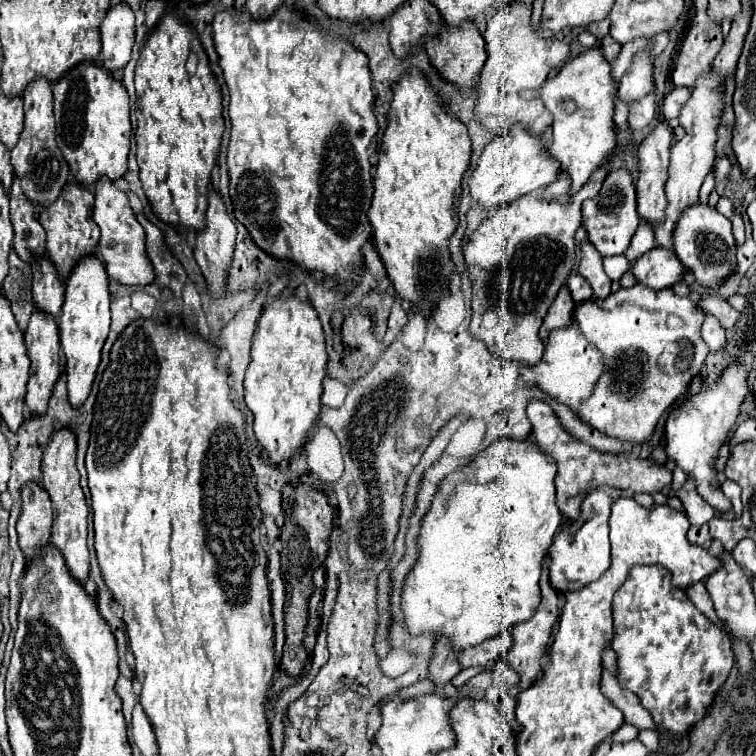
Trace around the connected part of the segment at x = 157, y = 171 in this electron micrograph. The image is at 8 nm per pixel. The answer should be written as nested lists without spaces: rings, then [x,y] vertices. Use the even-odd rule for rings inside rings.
[[[165,14],[159,24],[151,30],[141,58],[135,68],[135,88],[137,88],[137,164],[141,168],[141,184],[143,192],[159,220],[175,226],[181,232],[203,232],[205,228],[205,212],[207,212],[207,196],[211,170],[217,164],[221,136],[225,130],[221,116],[221,90],[209,68],[207,56],[201,48],[201,42],[195,30],[187,24],[181,24],[173,14]],[[187,56],[197,56],[197,74],[189,76],[185,70]]]

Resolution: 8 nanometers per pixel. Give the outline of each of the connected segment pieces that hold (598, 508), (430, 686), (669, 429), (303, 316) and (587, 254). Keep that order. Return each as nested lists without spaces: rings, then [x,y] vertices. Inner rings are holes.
[[[601,486],[595,488],[585,496],[581,502],[581,514],[577,520],[571,524],[563,526],[551,548],[549,548],[549,574],[551,574],[551,584],[559,592],[571,592],[587,586],[589,582],[597,580],[607,568],[609,568],[609,516],[611,516],[611,504],[623,496],[619,488],[613,486]]]
[[[424,679],[413,686],[404,688],[397,693],[397,696],[403,699],[415,698],[423,694],[433,693],[435,684],[428,679]]]
[[[733,360],[717,378],[717,382],[709,384],[703,388],[699,394],[687,396],[687,400],[679,406],[673,408],[667,424],[665,424],[665,444],[667,444],[667,456],[675,460],[679,468],[685,470],[685,474],[693,476],[697,480],[699,494],[719,512],[729,512],[731,502],[725,498],[721,488],[715,486],[715,476],[717,472],[711,468],[711,462],[725,442],[731,426],[735,424],[739,416],[739,408],[743,400],[749,394],[749,380],[747,380],[747,370],[739,360]]]
[[[295,296],[271,300],[257,322],[257,332],[251,348],[251,364],[245,374],[245,404],[253,414],[253,432],[257,444],[273,466],[279,466],[283,460],[291,460],[307,442],[307,434],[321,412],[321,384],[327,376],[327,360],[329,356],[325,350],[323,328],[315,308]]]
[[[585,238],[581,242],[581,260],[579,260],[579,274],[583,278],[589,280],[589,284],[593,286],[593,298],[595,300],[605,300],[609,296],[609,288],[611,288],[611,278],[605,274],[603,270],[603,260],[601,254],[593,248],[593,244],[589,244],[589,240]]]

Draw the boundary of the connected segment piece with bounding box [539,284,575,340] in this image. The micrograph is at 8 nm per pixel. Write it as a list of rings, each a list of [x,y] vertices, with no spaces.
[[[563,284],[561,292],[559,292],[557,298],[553,300],[553,304],[549,306],[549,312],[547,312],[547,316],[545,316],[543,324],[541,324],[539,336],[541,336],[543,340],[547,340],[547,336],[549,336],[551,330],[569,326],[569,322],[571,322],[571,314],[573,314],[573,308],[575,308],[575,302],[573,302],[573,298],[569,296],[569,290],[567,290],[565,284]]]

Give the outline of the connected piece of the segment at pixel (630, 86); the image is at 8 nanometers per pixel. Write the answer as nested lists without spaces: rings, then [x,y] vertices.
[[[641,52],[633,60],[627,74],[621,78],[619,96],[623,102],[631,102],[643,98],[651,88],[653,88],[653,62],[649,60],[647,52]]]

